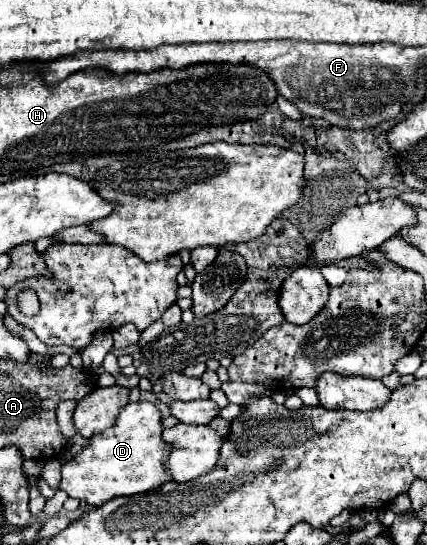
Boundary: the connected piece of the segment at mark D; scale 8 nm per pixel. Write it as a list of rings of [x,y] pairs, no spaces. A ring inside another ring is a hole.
[[[149,401],[129,403],[117,417],[117,425],[97,433],[91,443],[61,469],[61,485],[69,497],[85,499],[93,507],[101,507],[113,497],[139,495],[159,489],[171,481],[165,471],[171,445],[163,441],[163,417],[161,411]]]

